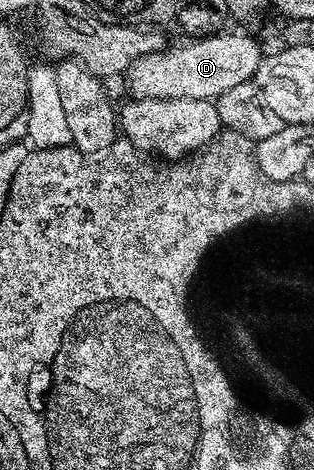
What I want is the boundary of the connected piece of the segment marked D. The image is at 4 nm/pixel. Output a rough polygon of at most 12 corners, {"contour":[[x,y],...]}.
{"contour":[[227,31],[137,58],[130,95],[214,101],[250,81],[251,36]]}

